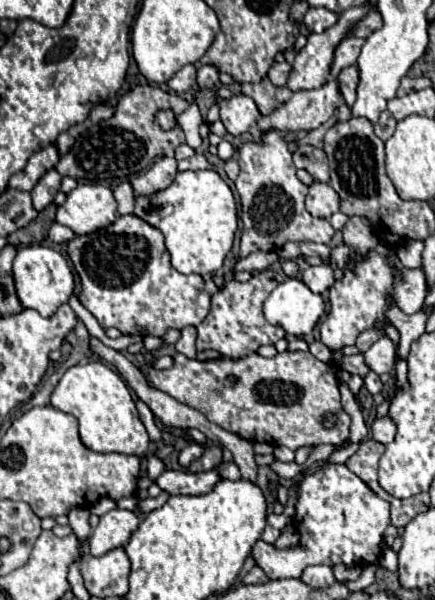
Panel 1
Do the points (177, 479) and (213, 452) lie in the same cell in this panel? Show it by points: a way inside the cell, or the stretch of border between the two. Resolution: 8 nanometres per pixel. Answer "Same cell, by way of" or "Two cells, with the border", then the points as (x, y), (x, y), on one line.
Two cells, with the border (188, 470), (190, 472), (200, 473), (217, 469)

